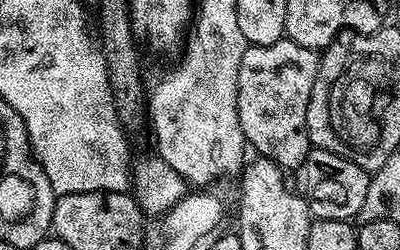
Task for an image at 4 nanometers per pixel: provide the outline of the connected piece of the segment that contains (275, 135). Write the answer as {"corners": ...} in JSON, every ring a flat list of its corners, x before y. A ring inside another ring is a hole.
{"corners":[[283,37,272,45,247,46,240,61,238,74,238,116,240,129,247,144,254,147,263,159,270,159,283,169,301,168,312,149,306,114,312,97,312,85,316,85,318,51]]}

